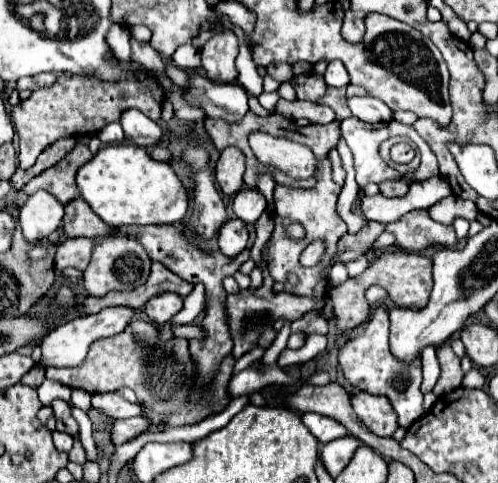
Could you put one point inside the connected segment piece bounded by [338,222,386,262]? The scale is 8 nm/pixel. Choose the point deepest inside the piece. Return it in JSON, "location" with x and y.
{"location":[351,246]}

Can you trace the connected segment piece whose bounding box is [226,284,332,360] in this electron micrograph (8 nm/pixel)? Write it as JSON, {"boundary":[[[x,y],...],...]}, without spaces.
{"boundary":[[[262,284],[260,288],[248,288],[248,290],[240,290],[238,294],[228,294],[226,310],[228,310],[228,330],[230,330],[230,336],[234,342],[234,348],[230,354],[234,356],[234,360],[238,360],[242,354],[250,352],[250,348],[256,348],[260,334],[266,330],[266,326],[270,326],[278,320],[294,322],[310,310],[318,310],[324,318],[332,316],[330,300],[314,302],[312,298],[302,298],[302,296],[294,296],[294,294],[286,294],[286,292],[276,294],[272,290],[272,284]]]}

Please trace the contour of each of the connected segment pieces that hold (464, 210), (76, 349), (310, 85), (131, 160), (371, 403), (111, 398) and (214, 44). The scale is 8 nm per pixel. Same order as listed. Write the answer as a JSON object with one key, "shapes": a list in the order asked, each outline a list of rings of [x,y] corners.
{"shapes":[[[[454,194],[436,202],[434,206],[428,208],[430,217],[440,224],[450,226],[454,222],[454,218],[466,218],[466,220],[474,220],[478,216],[478,208],[472,200],[460,200]]],[[[116,306],[116,308],[104,308],[98,314],[88,314],[88,316],[78,316],[72,318],[68,322],[58,324],[54,330],[50,330],[46,334],[46,338],[42,340],[40,348],[42,348],[42,358],[36,364],[36,368],[52,368],[52,366],[80,366],[86,360],[88,354],[88,346],[98,340],[98,338],[106,338],[106,336],[114,336],[118,332],[122,332],[128,322],[136,316],[138,310],[128,310],[128,306]]],[[[314,72],[294,76],[290,82],[292,82],[294,90],[296,90],[298,100],[318,102],[318,98],[322,98],[326,94],[326,90],[328,90],[328,84],[324,82],[324,76],[318,76]]],[[[110,144],[98,150],[98,154],[88,160],[76,172],[76,184],[80,188],[80,196],[88,202],[88,206],[110,226],[128,226],[128,224],[176,224],[188,212],[188,192],[180,178],[166,162],[156,162],[150,158],[146,148],[134,144]]],[[[356,392],[350,396],[352,408],[358,414],[358,418],[376,434],[384,438],[392,438],[392,434],[398,430],[398,418],[392,410],[392,404],[388,398],[372,396],[368,392]]],[[[94,394],[92,406],[106,412],[112,418],[130,418],[142,414],[142,404],[130,404],[118,394]]],[[[232,30],[218,32],[202,48],[202,70],[212,82],[234,82],[238,72],[234,66],[238,40]]]]}

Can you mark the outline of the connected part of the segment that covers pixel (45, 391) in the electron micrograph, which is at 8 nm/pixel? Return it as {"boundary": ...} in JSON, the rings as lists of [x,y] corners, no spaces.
{"boundary":[[[46,378],[38,388],[38,396],[40,396],[42,406],[50,406],[52,400],[56,400],[56,398],[62,398],[62,400],[70,402],[70,388],[66,388],[64,384],[60,384],[56,380]]]}

